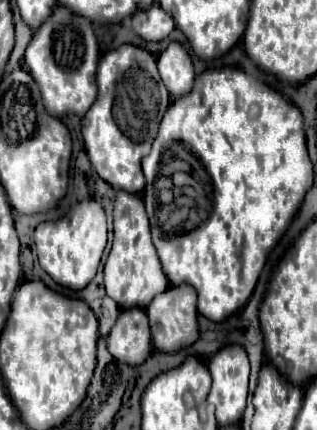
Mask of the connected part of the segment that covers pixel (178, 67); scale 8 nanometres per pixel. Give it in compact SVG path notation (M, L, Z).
M171 43L159 57L159 75L171 95L171 99L179 99L193 89L195 71L189 53L179 45Z

